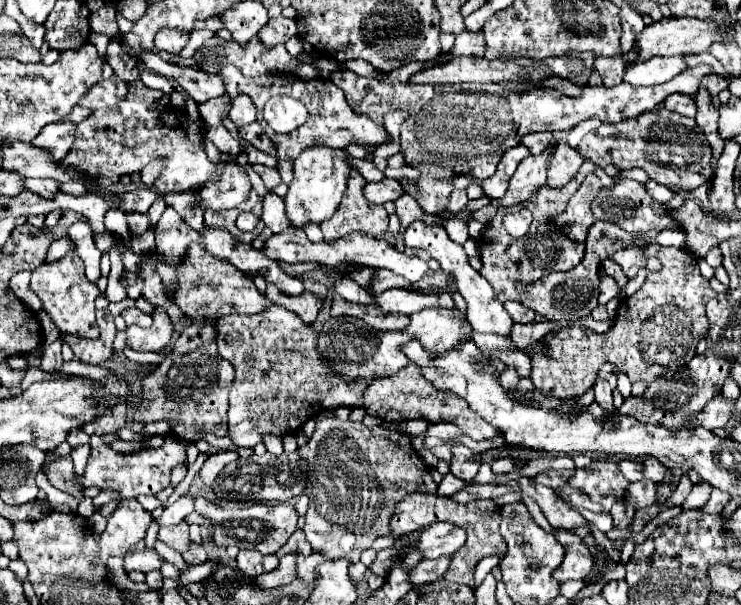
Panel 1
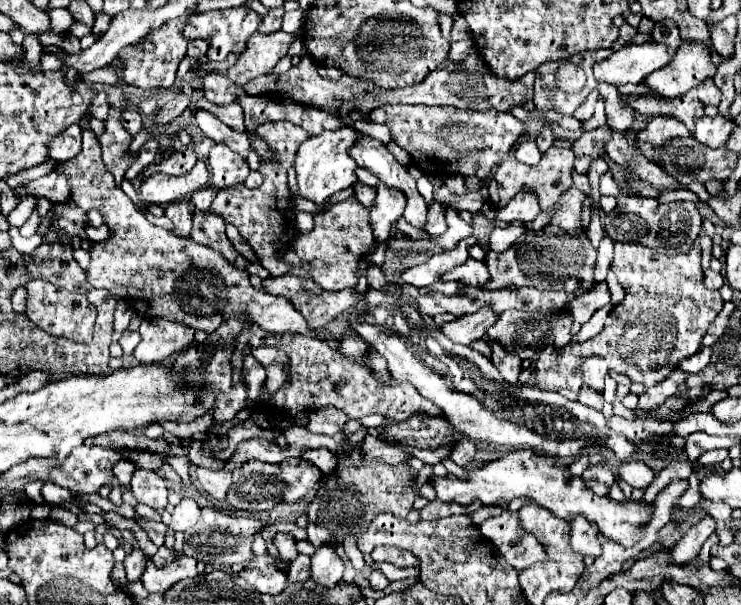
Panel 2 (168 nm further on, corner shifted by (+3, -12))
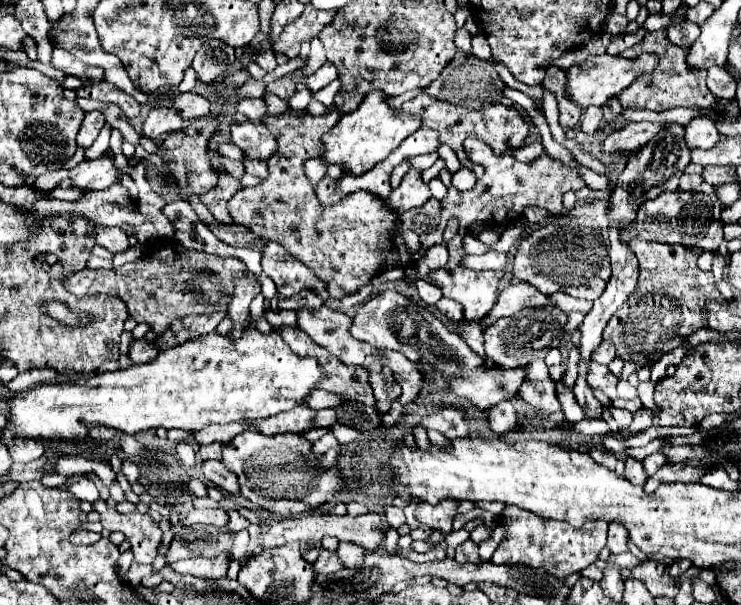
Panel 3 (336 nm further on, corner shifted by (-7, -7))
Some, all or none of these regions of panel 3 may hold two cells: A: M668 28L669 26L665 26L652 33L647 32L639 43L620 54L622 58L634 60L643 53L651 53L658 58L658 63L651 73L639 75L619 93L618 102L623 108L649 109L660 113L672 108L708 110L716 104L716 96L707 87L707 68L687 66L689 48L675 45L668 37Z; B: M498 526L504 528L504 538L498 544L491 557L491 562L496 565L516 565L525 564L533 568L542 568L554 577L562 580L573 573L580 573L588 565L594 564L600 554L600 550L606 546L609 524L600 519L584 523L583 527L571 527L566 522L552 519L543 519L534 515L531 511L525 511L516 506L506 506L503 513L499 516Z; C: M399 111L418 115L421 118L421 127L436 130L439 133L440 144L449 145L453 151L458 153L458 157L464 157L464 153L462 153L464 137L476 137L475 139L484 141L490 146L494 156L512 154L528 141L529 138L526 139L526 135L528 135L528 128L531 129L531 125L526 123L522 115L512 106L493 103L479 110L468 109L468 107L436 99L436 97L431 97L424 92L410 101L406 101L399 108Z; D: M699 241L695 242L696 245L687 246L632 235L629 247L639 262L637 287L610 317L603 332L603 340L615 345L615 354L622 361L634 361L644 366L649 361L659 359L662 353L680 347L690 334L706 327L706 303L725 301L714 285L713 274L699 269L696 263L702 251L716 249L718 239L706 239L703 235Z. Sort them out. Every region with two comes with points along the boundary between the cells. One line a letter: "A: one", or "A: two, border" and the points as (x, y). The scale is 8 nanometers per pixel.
A: one
B: one
C: one
D: one

